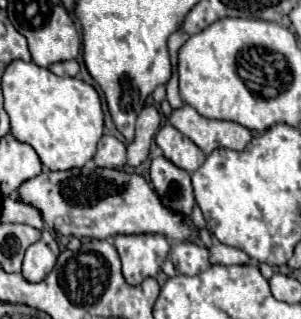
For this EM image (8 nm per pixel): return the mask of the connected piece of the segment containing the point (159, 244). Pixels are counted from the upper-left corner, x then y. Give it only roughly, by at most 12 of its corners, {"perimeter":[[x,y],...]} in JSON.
{"perimeter":[[120,234],[128,284],[156,276],[170,244],[162,234]]}

